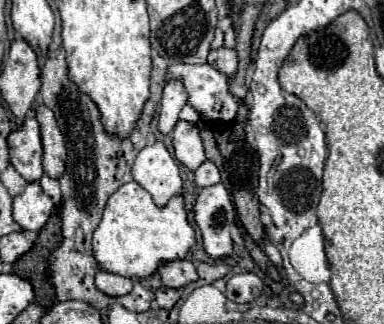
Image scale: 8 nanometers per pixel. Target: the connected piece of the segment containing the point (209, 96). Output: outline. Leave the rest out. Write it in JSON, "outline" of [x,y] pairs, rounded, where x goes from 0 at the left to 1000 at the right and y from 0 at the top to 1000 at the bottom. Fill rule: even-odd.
{"outline":[[[453,198],[438,241],[474,241],[490,278],[490,315],[531,358],[536,377],[599,377],[615,364],[620,315],[594,284],[594,241],[547,198]]]}

